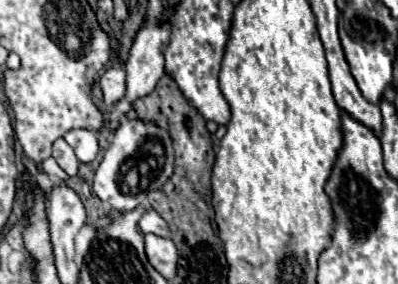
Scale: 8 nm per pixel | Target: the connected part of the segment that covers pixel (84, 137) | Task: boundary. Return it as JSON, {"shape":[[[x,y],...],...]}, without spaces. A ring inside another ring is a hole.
{"shape":[[[89,128],[69,130],[63,138],[75,150],[79,162],[91,162],[91,160],[95,160],[97,152],[99,152],[95,130],[89,130]]]}

